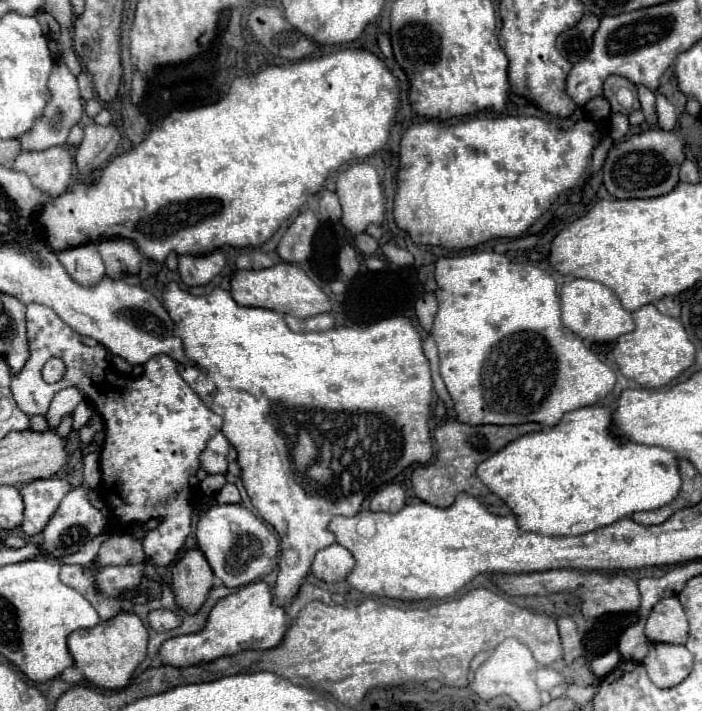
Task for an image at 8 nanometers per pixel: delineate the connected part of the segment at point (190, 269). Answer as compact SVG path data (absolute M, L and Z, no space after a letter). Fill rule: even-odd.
M214 250L202 256L182 254L178 258L178 272L186 286L202 286L208 284L214 276L218 276L226 266L224 250Z

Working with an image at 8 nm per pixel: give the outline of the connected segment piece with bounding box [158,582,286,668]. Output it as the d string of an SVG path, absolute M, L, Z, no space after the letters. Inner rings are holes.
M252 582L240 590L218 600L208 614L208 622L200 632L176 636L160 646L162 664L174 668L186 668L200 662L212 662L222 656L238 654L242 650L266 650L282 642L286 632L286 610L272 604L270 588L264 582Z

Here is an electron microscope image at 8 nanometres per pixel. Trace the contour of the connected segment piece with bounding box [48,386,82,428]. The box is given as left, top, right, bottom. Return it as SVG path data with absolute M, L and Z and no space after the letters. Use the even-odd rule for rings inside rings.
M70 386L70 388L60 390L60 392L54 396L54 400L52 400L52 404L50 404L50 410L48 410L48 422L50 422L50 426L56 428L58 422L60 422L66 414L72 414L72 412L74 412L74 408L76 408L76 404L78 404L80 400L82 400L82 394L80 394L78 388Z

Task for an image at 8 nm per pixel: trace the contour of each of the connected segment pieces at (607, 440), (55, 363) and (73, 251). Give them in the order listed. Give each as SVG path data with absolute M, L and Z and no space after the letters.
M586 406L586 408L578 408L572 412L566 412L562 416L562 420L552 428L552 430L542 430L542 432L532 432L532 434L524 434L516 440L512 440L510 444L506 444L502 450L494 452L490 458L486 458L484 462L478 464L476 468L476 476L498 496L502 498L508 508L512 510L512 514L516 516L516 522L522 530L526 532L536 532L536 534L544 534L544 536L578 536L578 534L586 534L592 532L594 528L600 526L608 526L614 524L622 518L632 516L634 512L640 510L658 510L662 506L666 506L668 502L672 502L680 490L682 478L678 472L678 460L674 452L668 452L664 448L656 448L656 446L642 446L642 444L634 444L634 442L624 442L622 438L616 438L610 434L610 424L612 424L612 408L602 408L602 406Z
M48 360L48 366L46 366L46 372L50 372L50 378L48 380L60 380L64 376L64 364L62 360Z
M86 242L74 248L66 248L58 252L58 260L62 260L64 268L78 280L78 284L94 284L104 276L104 262L98 254L96 242Z

